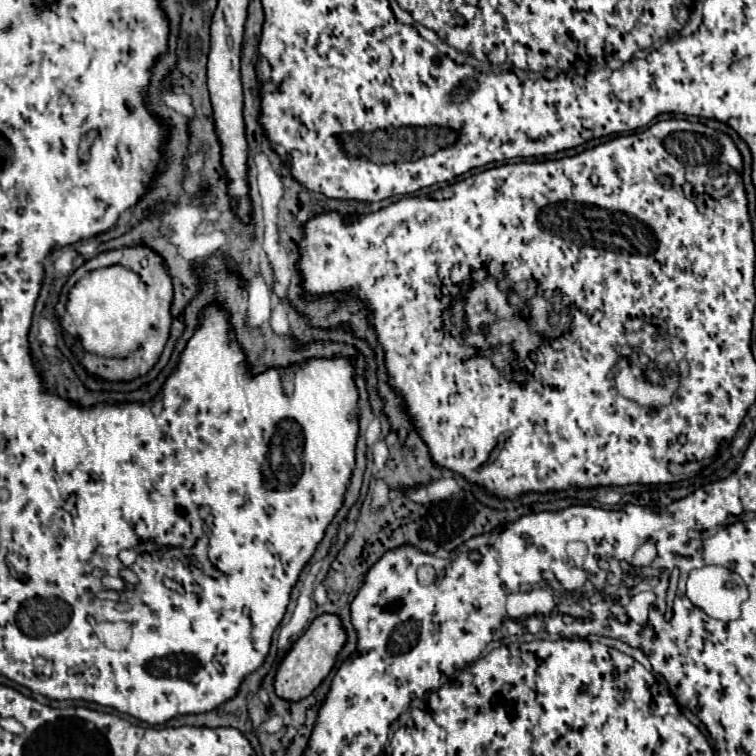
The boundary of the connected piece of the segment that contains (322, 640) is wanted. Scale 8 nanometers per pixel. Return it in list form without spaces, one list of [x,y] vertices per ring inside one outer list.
[[[335,614],[317,616],[309,624],[309,628],[299,636],[299,640],[291,646],[291,650],[283,656],[283,660],[277,668],[277,674],[275,674],[275,694],[279,698],[291,700],[291,702],[307,698],[333,668],[343,644],[345,644],[345,630],[341,626],[339,616],[335,616]]]

